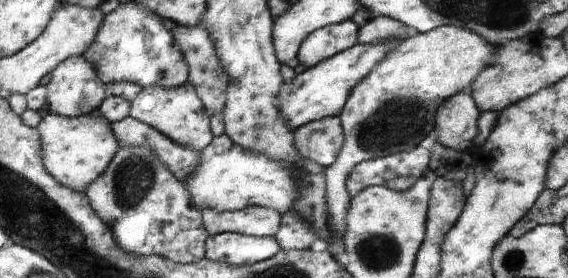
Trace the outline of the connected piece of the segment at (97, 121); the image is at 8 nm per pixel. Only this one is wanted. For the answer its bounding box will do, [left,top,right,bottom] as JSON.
[37,113,120,192]

